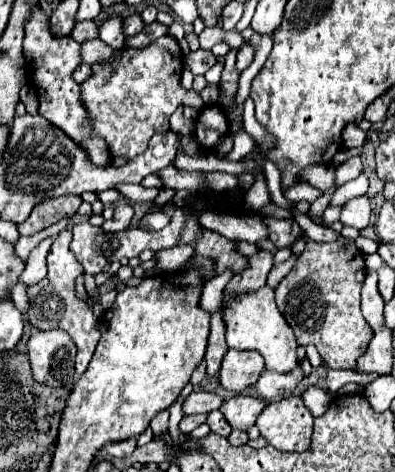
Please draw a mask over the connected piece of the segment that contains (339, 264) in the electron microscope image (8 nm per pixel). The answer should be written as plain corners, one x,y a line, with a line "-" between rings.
339,238
331,244
307,240
293,270
275,288
277,308
295,330
299,346
317,346
329,368
355,368
355,360
365,352
373,336
359,308
363,280
365,262
353,240

